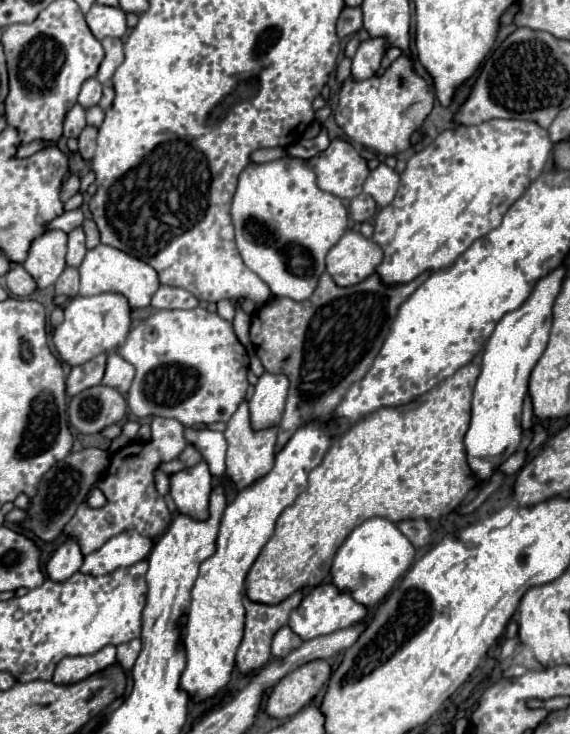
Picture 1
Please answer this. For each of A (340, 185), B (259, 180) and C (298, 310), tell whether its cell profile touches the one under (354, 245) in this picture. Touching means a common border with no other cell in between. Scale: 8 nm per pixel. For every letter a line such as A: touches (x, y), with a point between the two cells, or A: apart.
A: apart
B: touches (329, 251)
C: touches (346, 286)

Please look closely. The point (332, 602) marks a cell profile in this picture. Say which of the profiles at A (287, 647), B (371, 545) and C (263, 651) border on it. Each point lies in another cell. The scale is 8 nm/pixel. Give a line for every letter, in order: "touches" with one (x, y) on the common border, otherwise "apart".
A: touches (295, 632)
B: touches (349, 594)
C: touches (295, 608)

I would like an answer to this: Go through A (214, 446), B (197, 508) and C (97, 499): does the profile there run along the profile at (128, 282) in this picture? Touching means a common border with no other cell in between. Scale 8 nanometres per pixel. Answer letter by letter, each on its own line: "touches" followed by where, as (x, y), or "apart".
A: apart
B: apart
C: apart

